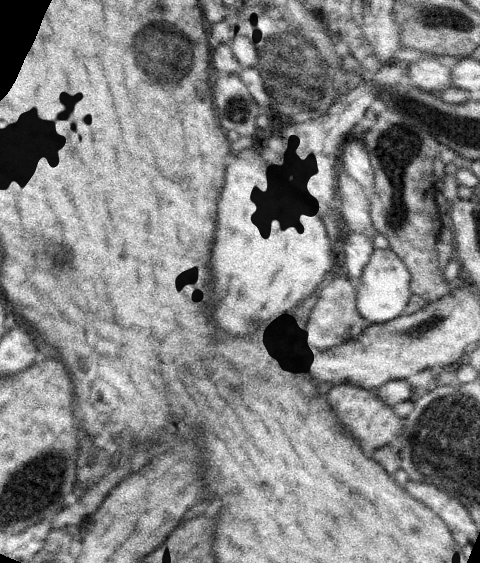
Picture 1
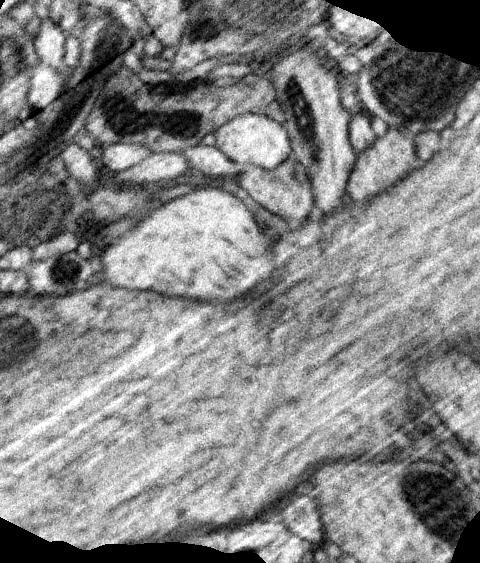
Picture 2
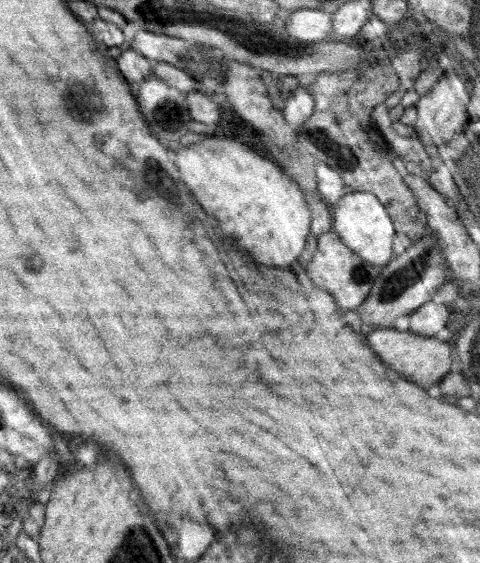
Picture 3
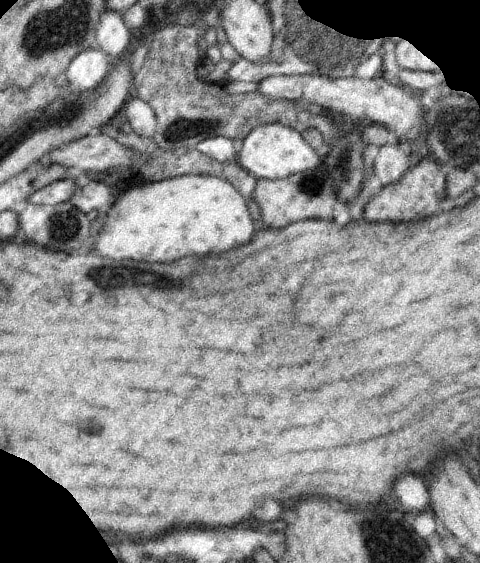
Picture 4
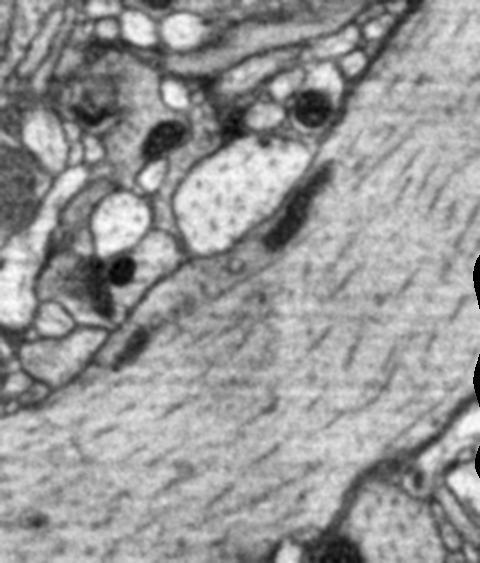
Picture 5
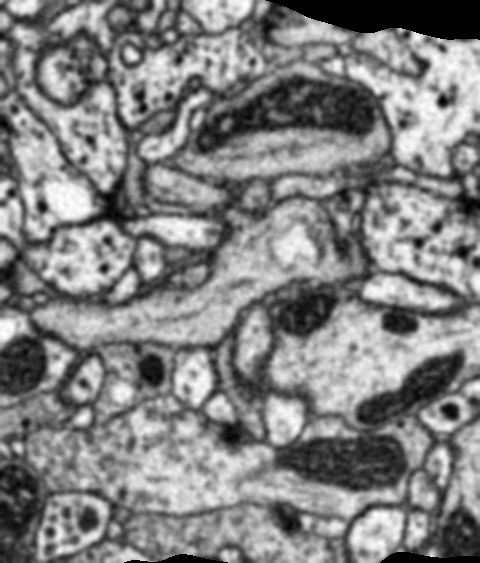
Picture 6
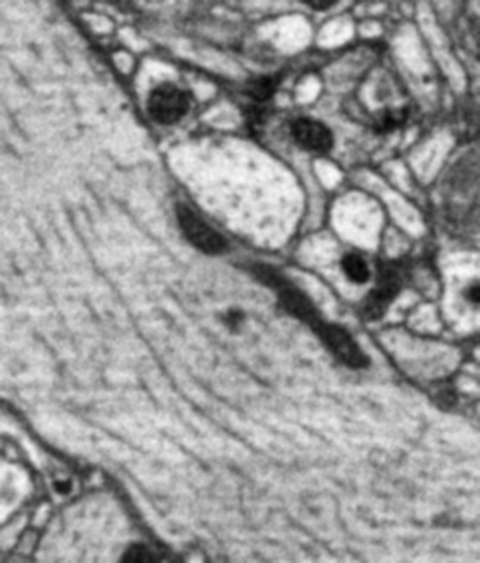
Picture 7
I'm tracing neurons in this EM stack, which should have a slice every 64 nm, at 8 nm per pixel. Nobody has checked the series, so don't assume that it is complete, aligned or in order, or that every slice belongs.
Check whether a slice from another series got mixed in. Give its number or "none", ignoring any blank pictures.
6

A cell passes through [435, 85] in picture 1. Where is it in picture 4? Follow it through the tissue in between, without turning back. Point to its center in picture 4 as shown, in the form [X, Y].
[86, 71]

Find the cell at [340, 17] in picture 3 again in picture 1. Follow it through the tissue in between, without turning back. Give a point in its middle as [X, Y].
[467, 73]

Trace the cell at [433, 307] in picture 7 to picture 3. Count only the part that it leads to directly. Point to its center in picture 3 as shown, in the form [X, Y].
[427, 321]

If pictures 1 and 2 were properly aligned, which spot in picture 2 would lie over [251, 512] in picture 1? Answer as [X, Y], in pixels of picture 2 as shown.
[471, 287]

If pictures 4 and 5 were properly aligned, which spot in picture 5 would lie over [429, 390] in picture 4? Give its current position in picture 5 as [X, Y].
[199, 496]

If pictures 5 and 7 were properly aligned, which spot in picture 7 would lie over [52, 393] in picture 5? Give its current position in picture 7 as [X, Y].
[427, 393]

